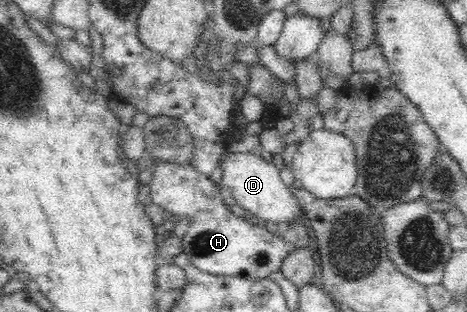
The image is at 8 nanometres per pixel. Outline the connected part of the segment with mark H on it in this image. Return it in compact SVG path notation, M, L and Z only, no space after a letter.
M154 159L149 168L153 171L153 178L148 184L152 202L160 206L162 211L176 215L176 219L188 219L189 228L181 239L181 252L188 256L196 269L215 276L242 277L250 281L266 278L270 273L280 271L282 262L291 249L283 236L276 236L269 227L258 227L245 218L234 215L230 207L224 203L220 188L211 178L202 175L192 165L178 165L173 161Z

